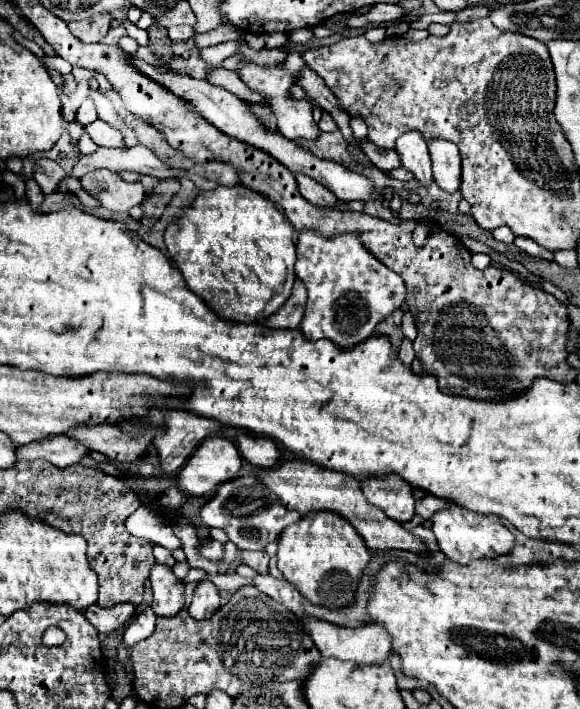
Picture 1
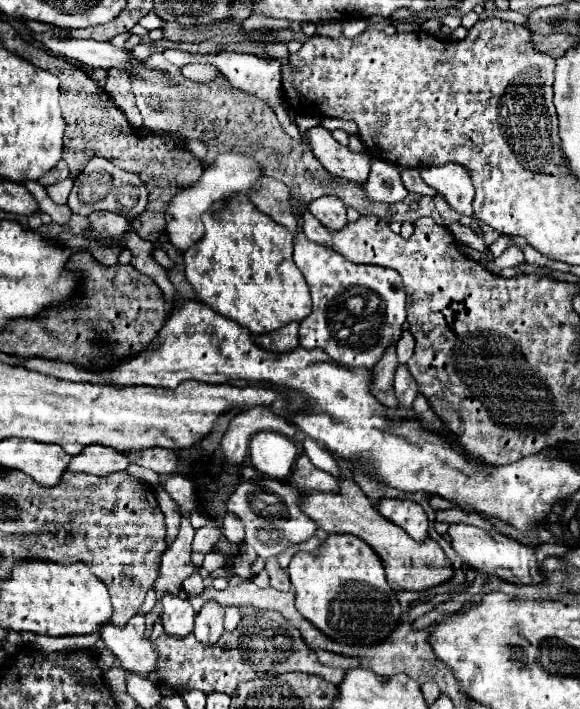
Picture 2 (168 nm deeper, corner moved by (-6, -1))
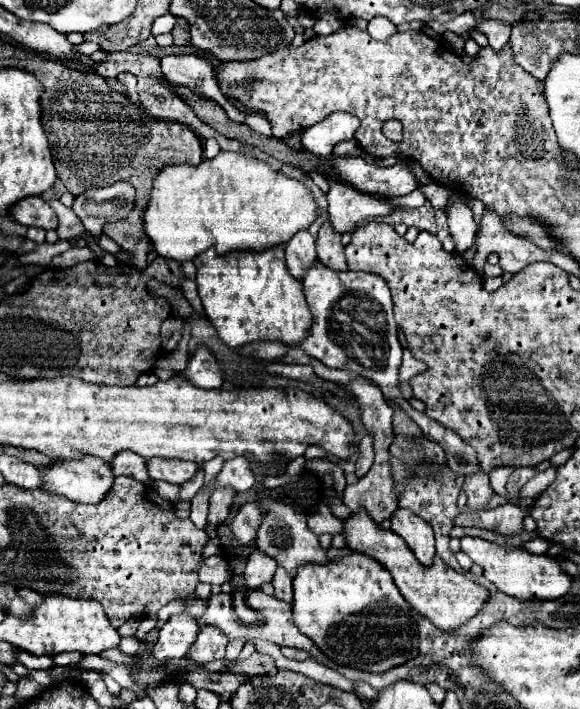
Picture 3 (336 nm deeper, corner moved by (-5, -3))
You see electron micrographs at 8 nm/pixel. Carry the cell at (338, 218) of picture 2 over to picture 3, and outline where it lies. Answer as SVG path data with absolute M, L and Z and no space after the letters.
M331 222L323 224L319 230L319 238L317 238L317 260L331 270L345 272L347 260L345 260L345 252L339 240L341 240L341 234L333 232Z

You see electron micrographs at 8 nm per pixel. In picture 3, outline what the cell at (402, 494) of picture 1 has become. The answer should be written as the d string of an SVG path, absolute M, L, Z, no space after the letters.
M399 508L391 516L391 530L407 542L407 546L423 566L433 564L435 538L433 538L431 526L423 518L415 516L407 508Z

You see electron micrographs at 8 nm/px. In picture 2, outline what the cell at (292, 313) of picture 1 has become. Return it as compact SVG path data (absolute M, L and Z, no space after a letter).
M290 322L264 336L254 336L254 342L260 348L270 352L288 352L298 346L298 328L300 328L300 322Z

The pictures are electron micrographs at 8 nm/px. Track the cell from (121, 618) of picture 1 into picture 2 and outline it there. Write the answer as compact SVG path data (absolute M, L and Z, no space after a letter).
M136 614L126 626L100 626L104 644L120 660L120 666L128 672L148 676L156 668L156 652L150 640L144 636L144 616Z

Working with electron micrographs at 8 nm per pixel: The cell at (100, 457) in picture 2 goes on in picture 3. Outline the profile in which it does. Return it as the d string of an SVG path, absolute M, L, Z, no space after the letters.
M121 452L115 456L115 460L111 462L113 466L113 472L117 476L129 476L141 484L147 484L151 482L151 476L147 472L147 460L141 458L139 454L135 452Z

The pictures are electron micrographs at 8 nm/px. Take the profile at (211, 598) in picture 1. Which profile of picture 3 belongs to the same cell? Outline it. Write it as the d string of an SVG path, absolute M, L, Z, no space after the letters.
M203 626L187 658L191 658L197 664L209 664L213 660L223 660L225 648L227 648L227 638L223 636L223 632L219 632L219 628L215 626Z

